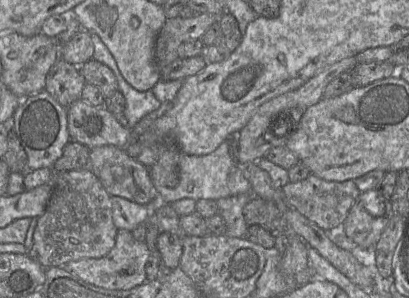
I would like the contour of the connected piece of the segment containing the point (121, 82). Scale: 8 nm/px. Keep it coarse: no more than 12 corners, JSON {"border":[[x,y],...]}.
{"border":[[115,75],[126,100],[124,116],[133,129],[162,103],[152,90],[138,91]]}

